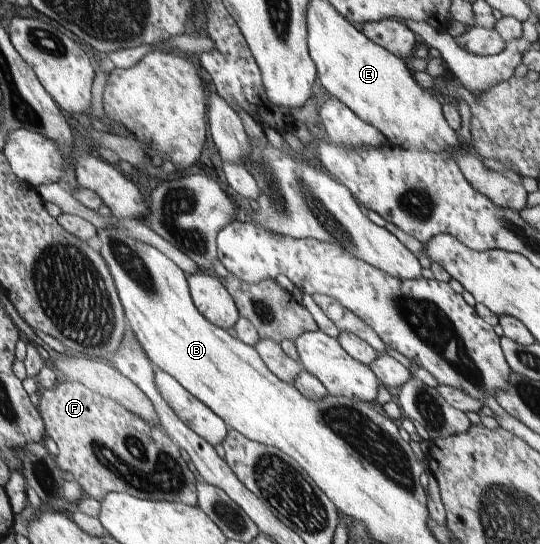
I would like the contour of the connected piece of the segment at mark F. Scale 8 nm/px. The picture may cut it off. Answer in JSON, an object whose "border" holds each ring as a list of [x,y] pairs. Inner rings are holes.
{"border":[[[69,380],[57,384],[53,389],[45,390],[37,400],[44,425],[47,427],[46,435],[55,441],[59,449],[59,455],[54,457],[56,464],[69,478],[83,486],[85,496],[101,501],[108,493],[121,492],[132,494],[136,498],[181,502],[197,507],[197,482],[202,479],[191,461],[185,461],[181,445],[164,430],[150,426],[144,419],[111,398]]]}

